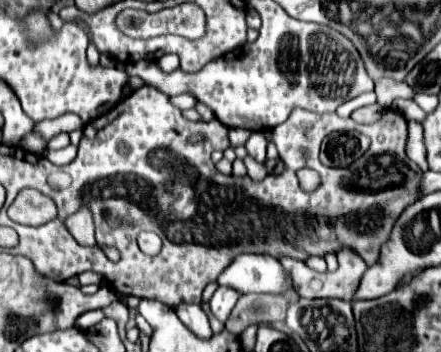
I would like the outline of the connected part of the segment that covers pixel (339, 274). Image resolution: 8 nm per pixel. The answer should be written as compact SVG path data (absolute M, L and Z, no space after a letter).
M351 250L337 254L339 268L335 272L315 272L305 262L293 258L281 258L283 268L291 274L293 286L303 298L339 298L351 302L359 282L367 270L367 264Z

